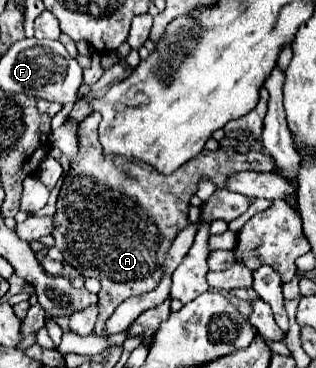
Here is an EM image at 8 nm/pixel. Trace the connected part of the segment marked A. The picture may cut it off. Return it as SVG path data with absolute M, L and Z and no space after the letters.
M92 113L78 125L78 145L80 151L74 157L70 171L64 175L62 189L58 195L58 211L54 215L56 229L52 233L54 247L62 251L64 261L72 267L76 267L84 277L96 277L102 285L98 297L100 297L100 317L96 321L96 335L104 337L104 321L114 313L114 309L128 297L146 293L158 285L162 279L162 265L166 261L166 251L174 243L174 237L190 225L188 221L188 207L190 197L196 193L196 183L202 177L212 179L218 189L224 187L226 177L234 171L276 171L276 165L272 157L268 157L262 151L248 151L248 153L236 153L234 147L220 147L218 151L204 149L194 161L188 161L182 165L182 169L174 171L172 175L162 175L154 171L150 165L142 161L126 161L120 157L104 157L102 147L98 143L98 125L100 125L100 113Z

